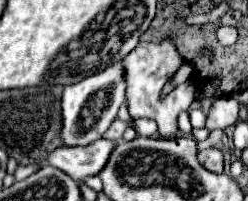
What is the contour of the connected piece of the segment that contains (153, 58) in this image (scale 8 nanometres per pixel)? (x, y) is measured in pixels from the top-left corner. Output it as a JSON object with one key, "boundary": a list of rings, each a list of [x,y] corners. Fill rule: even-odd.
{"boundary":[[[163,41],[163,43],[139,43],[137,51],[131,51],[125,59],[123,59],[123,71],[125,71],[125,101],[127,101],[127,109],[129,115],[133,119],[139,119],[141,115],[153,117],[159,125],[159,135],[163,139],[171,139],[175,135],[175,131],[179,131],[177,127],[177,117],[181,111],[187,111],[189,105],[195,99],[195,89],[185,89],[181,85],[181,91],[173,91],[171,95],[167,95],[167,99],[159,101],[159,93],[161,87],[169,81],[169,77],[183,65],[181,55],[177,55],[177,49],[173,47],[173,43]]]}

